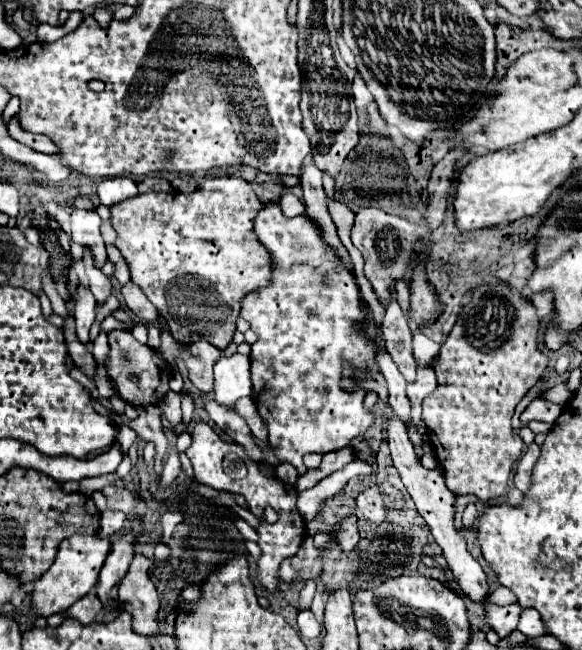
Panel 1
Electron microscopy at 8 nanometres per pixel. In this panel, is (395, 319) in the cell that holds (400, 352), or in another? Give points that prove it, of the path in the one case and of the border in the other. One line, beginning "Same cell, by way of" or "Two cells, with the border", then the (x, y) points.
Same cell, by way of (408, 338)

